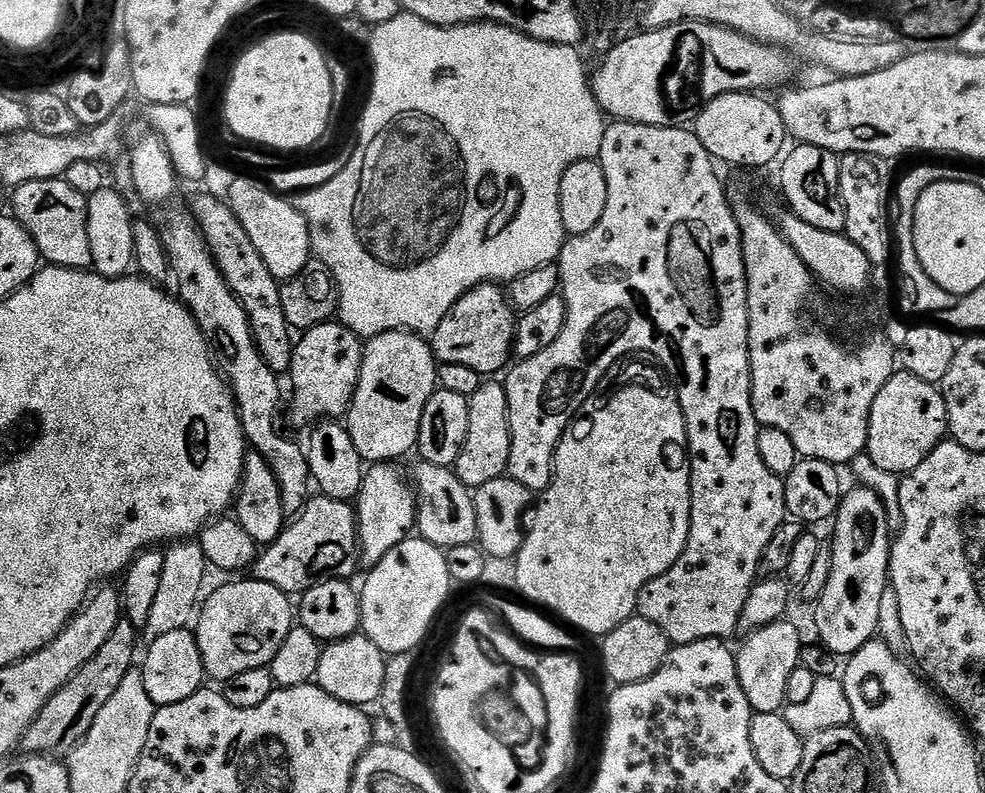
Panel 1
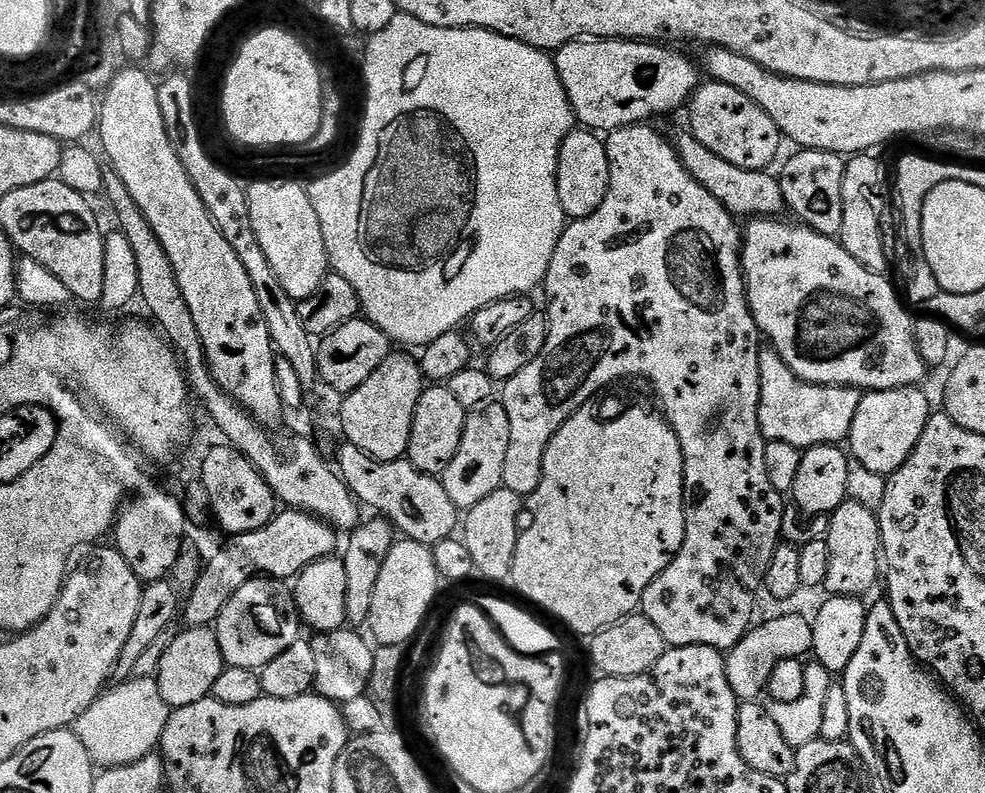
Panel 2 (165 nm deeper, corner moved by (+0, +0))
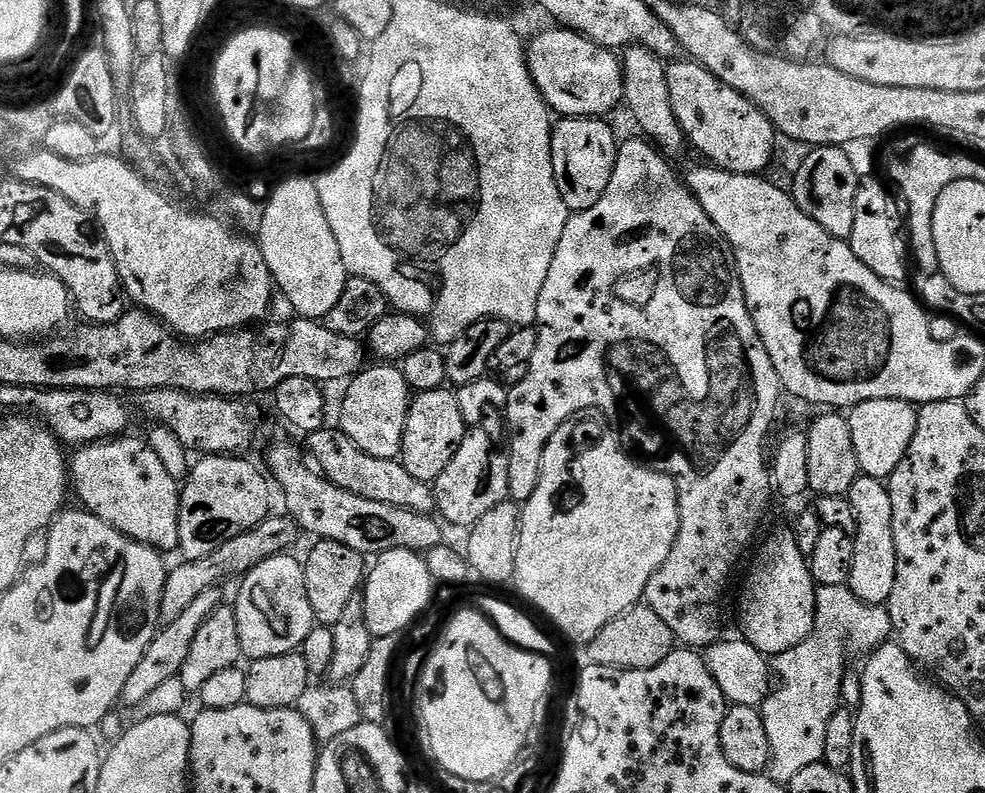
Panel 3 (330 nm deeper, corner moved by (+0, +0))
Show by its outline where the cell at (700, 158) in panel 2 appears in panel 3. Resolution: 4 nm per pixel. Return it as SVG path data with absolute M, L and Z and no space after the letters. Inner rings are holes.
M633 46L623 49L622 63L624 65L624 99L623 103L628 104L628 108L632 111L632 116L636 119L636 124L641 128L643 135L661 153L667 154L669 157L676 156L683 148L686 148L684 131L678 122L678 118L674 114L674 110L670 106L670 94L668 93L668 70L665 61L659 56L655 56L649 48L641 48Z

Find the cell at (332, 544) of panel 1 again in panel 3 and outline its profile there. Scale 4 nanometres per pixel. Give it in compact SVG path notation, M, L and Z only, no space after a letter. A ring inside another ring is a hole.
M211 588L206 590L206 594L198 594L198 598L194 598L194 602L190 602L190 606L184 613L178 614L178 618L174 618L174 622L164 624L157 631L146 654L142 654L142 662L138 662L134 674L130 674L130 678L126 681L126 686L120 695L122 704L133 710L139 709L140 704L146 702L146 697L157 686L162 686L162 682L170 682L179 677L182 662L186 662L186 657L190 654L190 646L194 642L198 630L202 630L205 622L215 614L217 608L221 607L220 594L222 594L220 588Z

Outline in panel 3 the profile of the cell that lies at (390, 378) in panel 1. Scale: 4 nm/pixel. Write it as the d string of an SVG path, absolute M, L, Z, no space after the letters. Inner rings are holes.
M380 362L375 366L377 368L371 368L371 366L365 367L347 381L346 387L348 387L348 389L345 390L344 401L342 401L340 404L340 421L338 421L338 427L340 431L348 435L350 442L357 444L366 454L370 454L374 458L386 458L387 460L394 460L399 457L400 447L402 446L402 434L406 430L406 414L408 413L408 406L410 403L410 389L408 383L406 382L406 378L402 373L400 373L399 367L393 366L388 362Z

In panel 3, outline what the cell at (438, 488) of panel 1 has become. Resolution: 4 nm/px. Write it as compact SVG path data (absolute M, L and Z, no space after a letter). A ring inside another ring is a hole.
M325 426L316 432L307 433L306 440L308 440L307 455L334 486L342 490L350 490L362 498L370 498L370 502L382 502L429 514L436 512L436 494L433 485L418 482L418 478L413 478L399 459L387 460L366 454L357 444L350 442L348 435L336 426L332 428Z

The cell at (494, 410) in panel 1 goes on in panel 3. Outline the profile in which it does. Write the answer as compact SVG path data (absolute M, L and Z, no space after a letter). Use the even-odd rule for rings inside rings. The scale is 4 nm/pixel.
M476 426L468 431L462 438L462 446L458 446L458 454L454 454L454 459L450 461L450 466L438 474L434 485L436 512L445 525L471 529L478 518L483 518L489 510L494 510L494 506L509 499L508 457L501 449L500 452L496 449L486 429L484 426Z

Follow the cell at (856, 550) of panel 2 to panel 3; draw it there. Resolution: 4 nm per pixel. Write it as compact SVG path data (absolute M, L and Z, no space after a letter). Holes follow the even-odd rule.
M866 475L856 477L848 491L848 501L854 506L856 534L854 537L854 566L850 566L847 586L859 600L873 606L887 605L894 594L894 578L898 574L898 554L894 546L894 506L890 506L888 485Z

